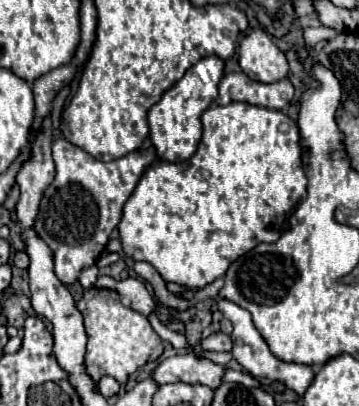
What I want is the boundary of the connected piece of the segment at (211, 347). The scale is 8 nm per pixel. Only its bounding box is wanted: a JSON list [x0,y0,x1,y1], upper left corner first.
[201,330,233,352]

